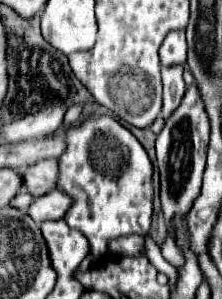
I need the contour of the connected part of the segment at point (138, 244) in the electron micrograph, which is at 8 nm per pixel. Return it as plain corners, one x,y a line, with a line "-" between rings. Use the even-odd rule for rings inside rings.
126,235
122,239
112,239
110,251
126,257
136,257
144,251
144,239
140,235

